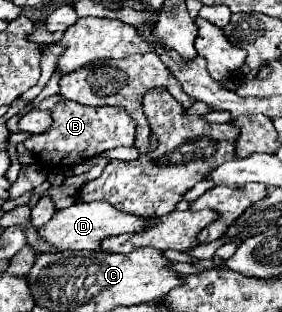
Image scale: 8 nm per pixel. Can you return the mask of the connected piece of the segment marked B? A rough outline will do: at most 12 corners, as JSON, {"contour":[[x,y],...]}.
{"contour":[[63,99],[23,145],[55,169],[119,145],[137,125],[123,107]]}

